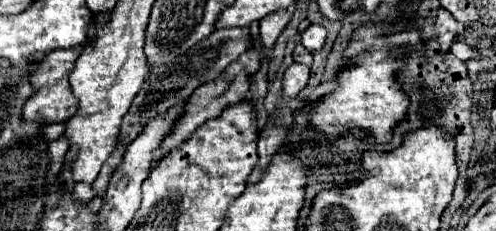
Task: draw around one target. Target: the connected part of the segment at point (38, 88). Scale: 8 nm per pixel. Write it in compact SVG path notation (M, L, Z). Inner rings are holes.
M61 49L61 51L53 51L49 53L41 63L37 63L31 79L31 87L33 87L33 95L23 103L23 121L47 121L49 123L61 123L63 119L69 119L75 111L75 97L71 95L69 89L69 71L73 69L75 59L79 57L81 49Z

